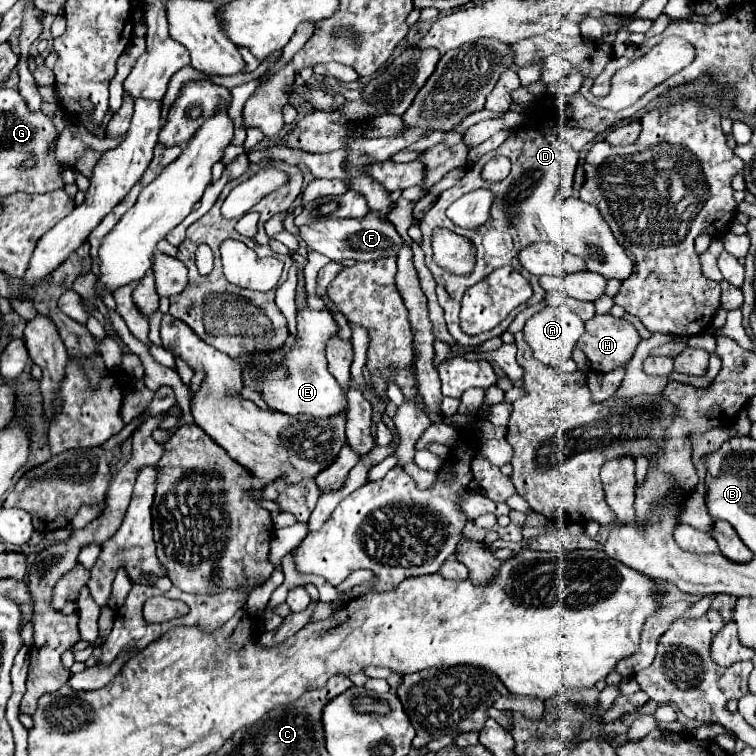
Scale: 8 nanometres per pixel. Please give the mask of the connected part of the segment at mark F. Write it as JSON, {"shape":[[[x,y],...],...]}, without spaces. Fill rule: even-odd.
{"shape":[[[373,209],[361,219],[325,219],[325,221],[315,221],[311,225],[303,225],[301,235],[313,251],[339,261],[345,261],[345,259],[377,261],[377,259],[397,257],[397,251],[403,245],[395,225],[383,219],[381,213]]]}

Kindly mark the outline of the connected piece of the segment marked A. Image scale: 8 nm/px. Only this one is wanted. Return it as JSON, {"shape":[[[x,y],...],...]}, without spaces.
{"shape":[[[545,301],[545,307],[535,313],[527,323],[525,323],[525,339],[529,343],[529,347],[533,349],[533,355],[545,363],[545,365],[553,365],[553,367],[559,367],[563,361],[571,359],[571,353],[579,341],[579,337],[583,335],[585,327],[583,327],[583,321],[565,305],[559,305],[559,307],[553,307]]]}

